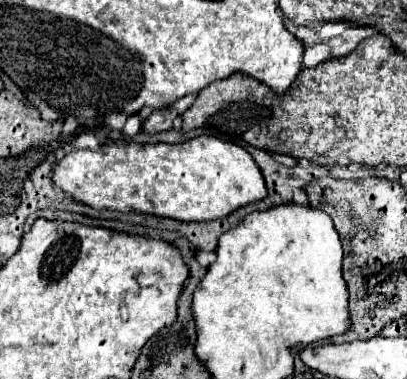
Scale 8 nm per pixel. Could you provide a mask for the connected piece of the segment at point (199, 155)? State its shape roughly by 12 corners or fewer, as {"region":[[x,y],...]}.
{"region":[[111,141],[53,183],[93,209],[215,221],[267,197],[239,145]]}

